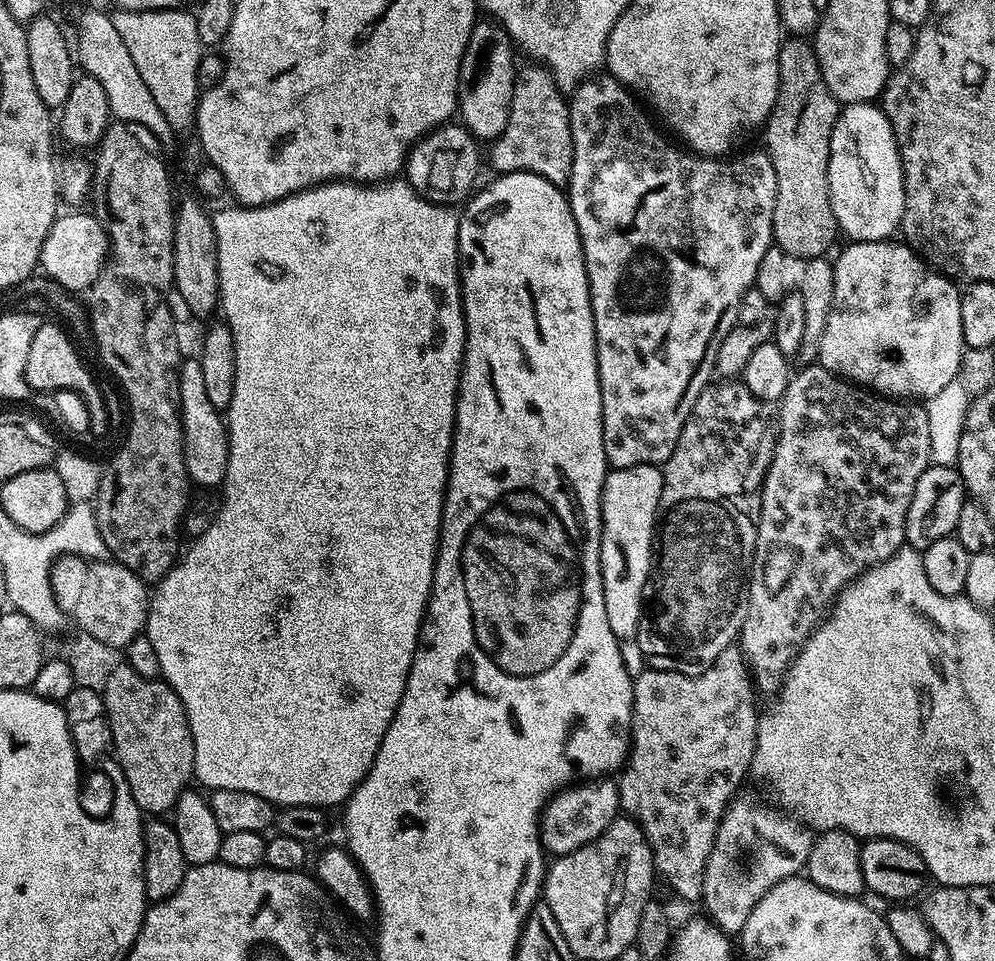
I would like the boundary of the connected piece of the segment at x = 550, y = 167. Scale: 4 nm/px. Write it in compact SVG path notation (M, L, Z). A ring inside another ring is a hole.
M528 62L521 67L516 74L514 86L514 98L510 106L510 122L506 130L494 141L491 141L486 152L486 160L492 163L493 173L505 172L533 172L542 178L546 178L556 188L567 189L568 179L574 166L574 142L570 130L570 114L568 113L568 100L565 93L556 87L554 78L548 73L548 69L539 62Z

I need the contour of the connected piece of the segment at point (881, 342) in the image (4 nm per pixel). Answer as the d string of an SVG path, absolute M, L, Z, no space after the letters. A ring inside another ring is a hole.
M892 238L852 242L847 245L849 248L841 250L840 257L835 257L834 302L826 318L818 364L827 372L885 398L927 402L960 375L966 347L962 338L962 292L944 273L925 264L907 243L896 242Z

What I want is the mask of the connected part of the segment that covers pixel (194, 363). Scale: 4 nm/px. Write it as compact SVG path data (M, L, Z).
M196 358L185 359L180 365L180 421L184 427L184 457L189 481L193 485L201 484L204 490L219 489L224 482L228 461L228 430L221 409L215 408L206 394L206 385L202 379L202 366Z

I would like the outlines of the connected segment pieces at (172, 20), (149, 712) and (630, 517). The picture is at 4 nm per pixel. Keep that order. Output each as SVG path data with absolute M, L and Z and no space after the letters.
M174 8L118 10L111 13L111 20L173 133L191 131L200 96L198 72L204 54L195 13Z
M121 662L116 665L114 674L106 681L102 689L106 714L112 731L111 751L116 752L116 760L120 763L120 772L123 783L127 785L134 802L144 814L168 814L175 809L176 800L189 787L194 773L194 742L190 734L190 726L186 718L186 710L174 694L174 690L163 679L142 678L127 663Z
M655 464L612 468L604 477L600 507L600 573L604 583L606 622L610 622L610 630L621 642L635 640L640 625L654 563L656 511L660 509L663 485L663 471Z

